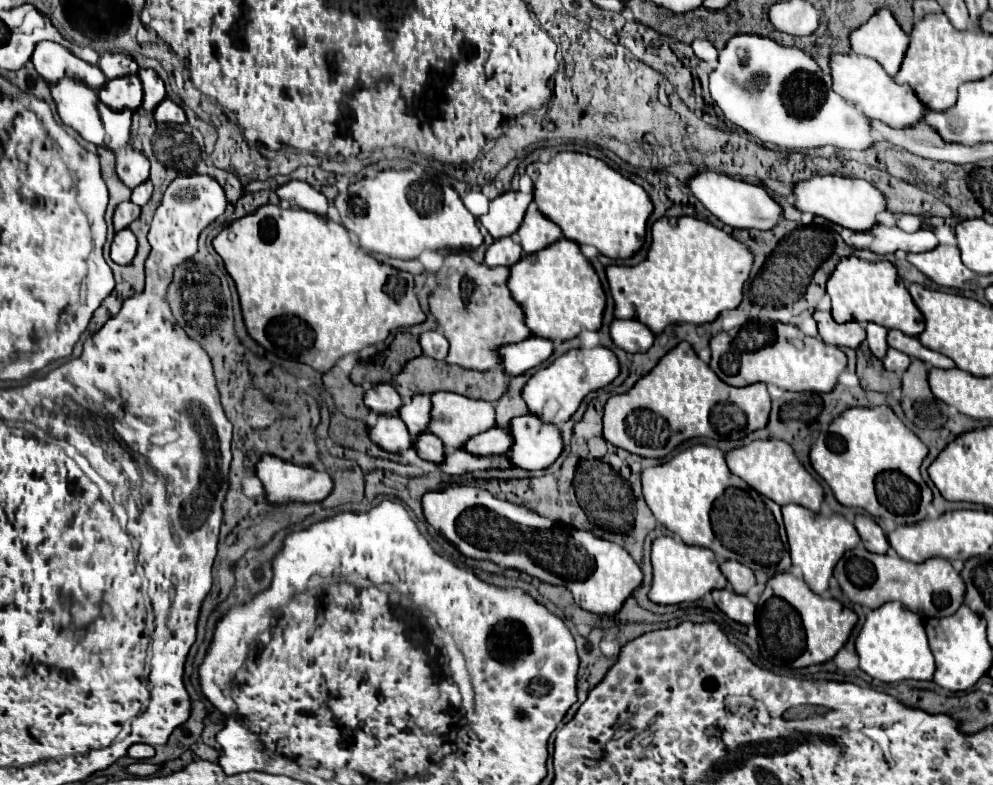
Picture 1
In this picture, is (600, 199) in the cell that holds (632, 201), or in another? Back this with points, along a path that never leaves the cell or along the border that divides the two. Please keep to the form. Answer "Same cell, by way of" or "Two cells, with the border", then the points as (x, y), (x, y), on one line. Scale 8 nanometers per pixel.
Same cell, by way of (615, 199)

